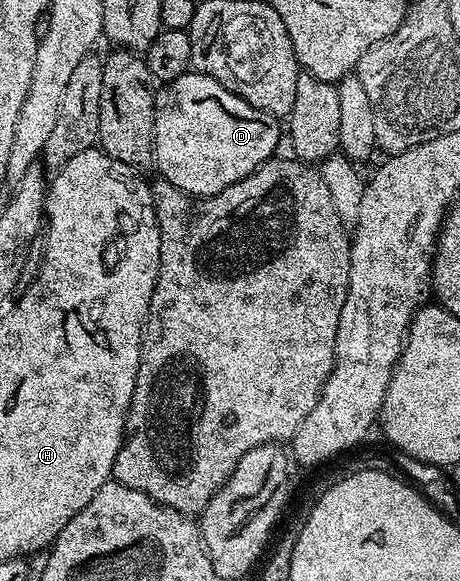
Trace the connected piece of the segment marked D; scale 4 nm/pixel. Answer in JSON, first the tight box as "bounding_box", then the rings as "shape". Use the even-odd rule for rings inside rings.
{"bounding_box":[154,70,279,197],"shape":[[[193,70],[185,72],[180,78],[169,81],[165,85],[163,92],[159,91],[156,96],[154,106],[154,160],[160,171],[161,179],[167,180],[172,186],[176,186],[182,192],[187,192],[190,196],[204,197],[214,196],[220,190],[224,190],[228,186],[232,186],[236,182],[240,182],[249,172],[255,172],[259,166],[266,163],[275,155],[274,152],[278,148],[278,124],[279,121],[275,117],[270,116],[267,112],[261,112],[260,109],[254,108],[248,102],[244,102],[244,98],[240,98],[236,94],[232,94],[220,82],[216,82],[212,77],[204,75],[203,72],[195,72]]]}

